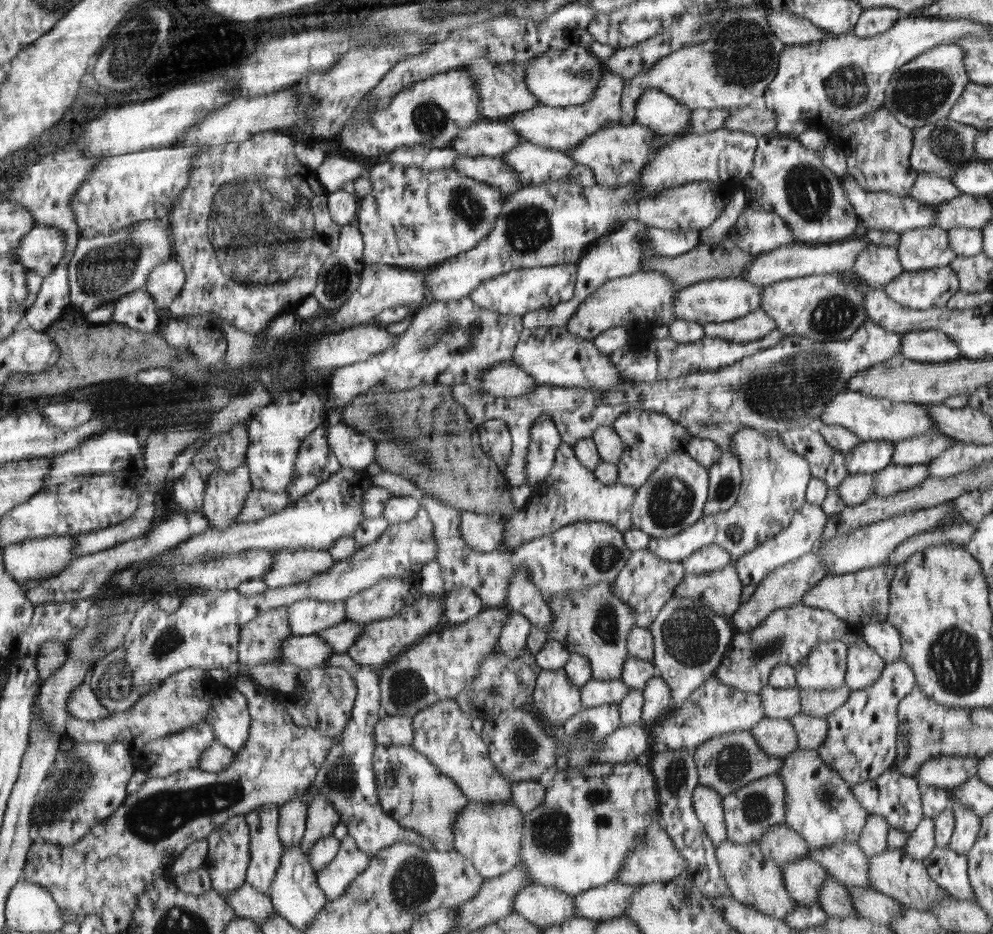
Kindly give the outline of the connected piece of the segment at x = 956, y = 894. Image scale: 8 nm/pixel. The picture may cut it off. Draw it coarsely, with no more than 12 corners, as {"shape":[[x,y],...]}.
{"shape":[[934,847],[928,876],[956,899],[976,902],[966,857]]}

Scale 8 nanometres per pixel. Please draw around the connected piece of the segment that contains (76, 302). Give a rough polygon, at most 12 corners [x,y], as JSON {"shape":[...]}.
{"shape":[[170,222],[79,240],[68,266],[82,315],[144,289],[171,261]]}

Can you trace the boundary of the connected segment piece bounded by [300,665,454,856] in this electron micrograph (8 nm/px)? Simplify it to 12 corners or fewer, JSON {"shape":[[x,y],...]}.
{"shape":[[362,665],[353,718],[313,786],[357,848],[396,843],[454,850],[408,830],[380,806],[373,729],[383,715],[379,671]]}

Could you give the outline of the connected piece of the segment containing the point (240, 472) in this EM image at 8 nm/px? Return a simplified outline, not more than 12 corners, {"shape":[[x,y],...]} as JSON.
{"shape":[[247,463],[205,481],[209,528],[235,525],[253,486]]}

